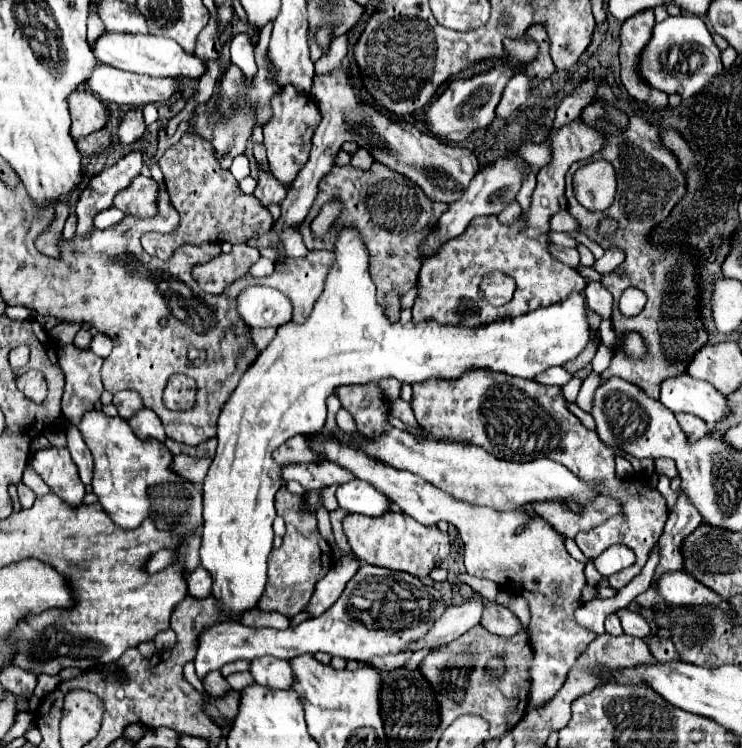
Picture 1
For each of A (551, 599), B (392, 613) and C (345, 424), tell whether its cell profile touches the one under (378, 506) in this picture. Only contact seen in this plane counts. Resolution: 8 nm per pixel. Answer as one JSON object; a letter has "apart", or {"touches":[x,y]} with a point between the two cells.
{"A":{"touches":[375,487]},"B":"apart","C":"apart"}

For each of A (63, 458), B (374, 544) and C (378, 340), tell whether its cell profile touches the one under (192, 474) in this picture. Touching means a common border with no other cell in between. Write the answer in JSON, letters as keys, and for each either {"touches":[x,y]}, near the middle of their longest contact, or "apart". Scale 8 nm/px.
{"A":"apart","B":"apart","C":{"touches":[206,472]}}

